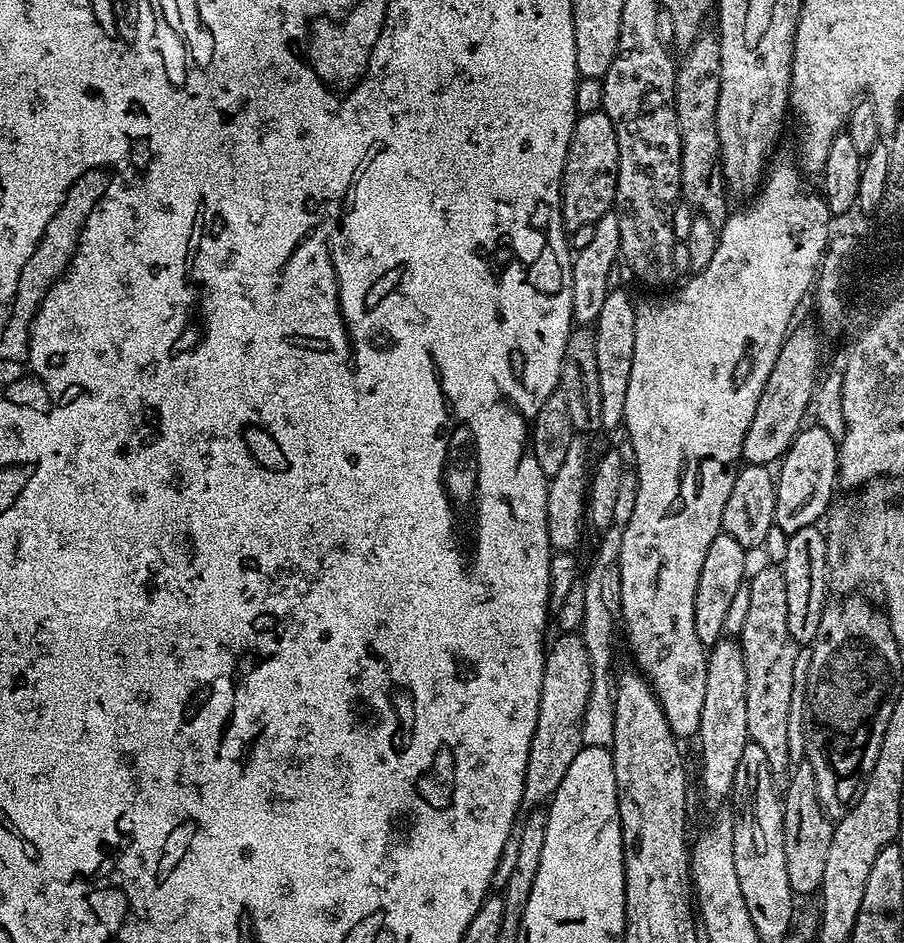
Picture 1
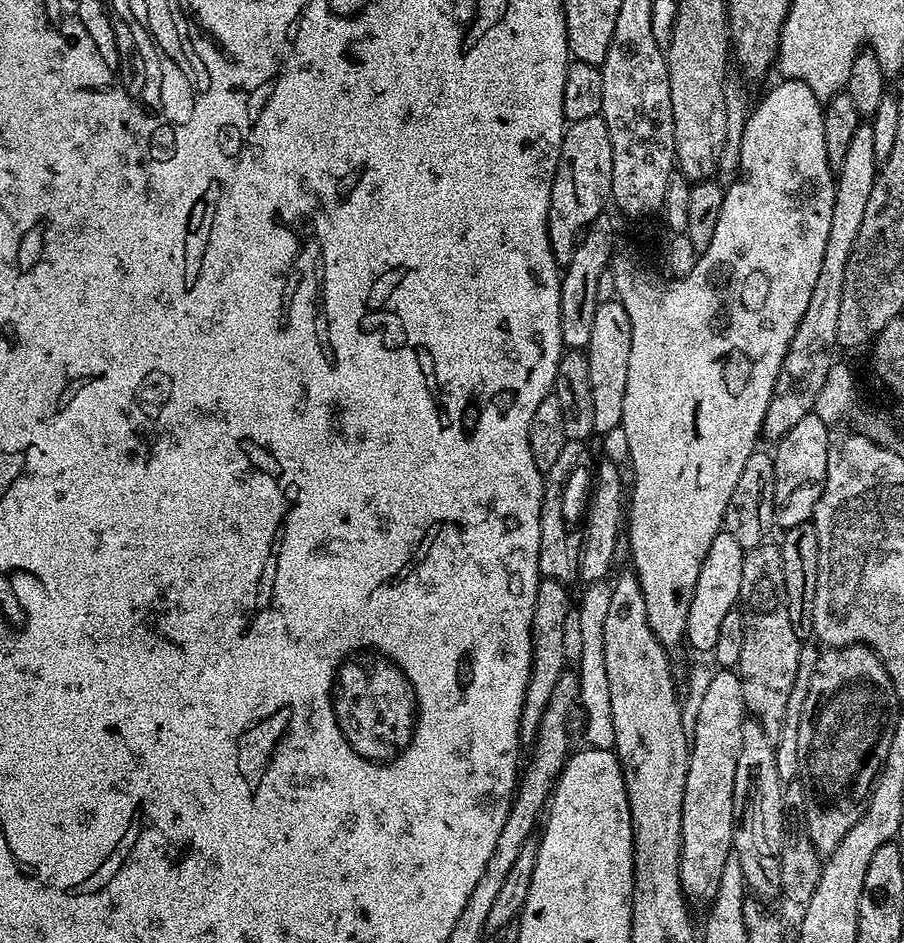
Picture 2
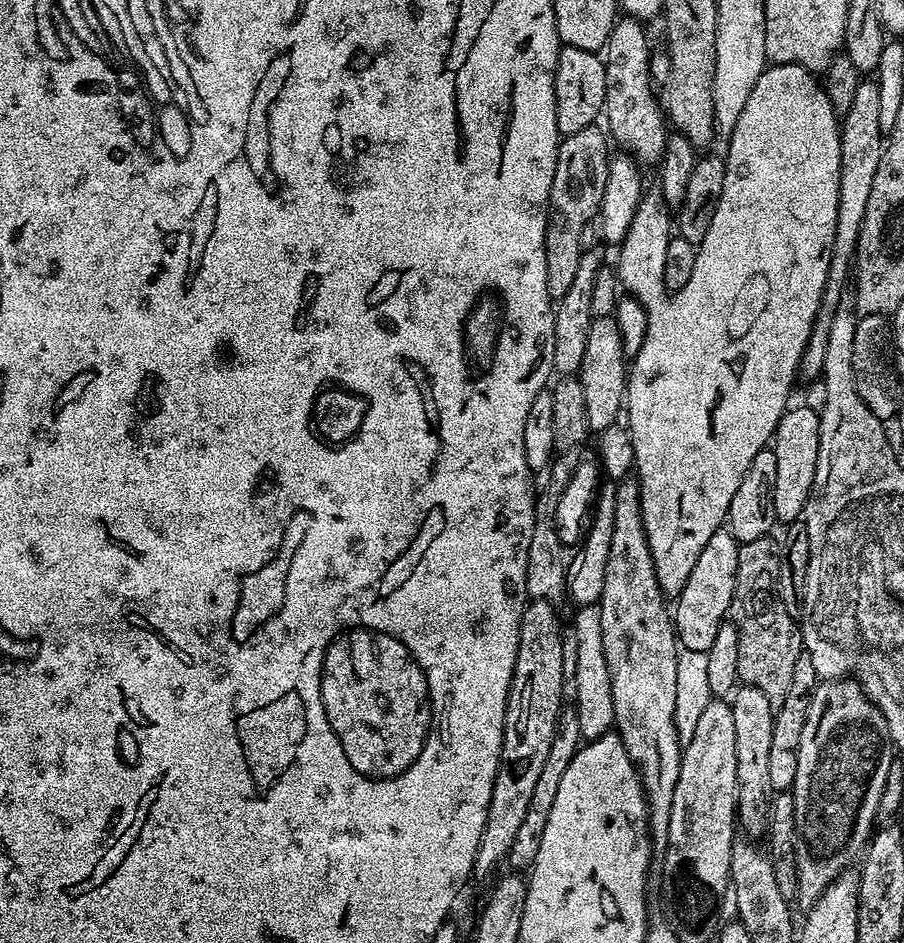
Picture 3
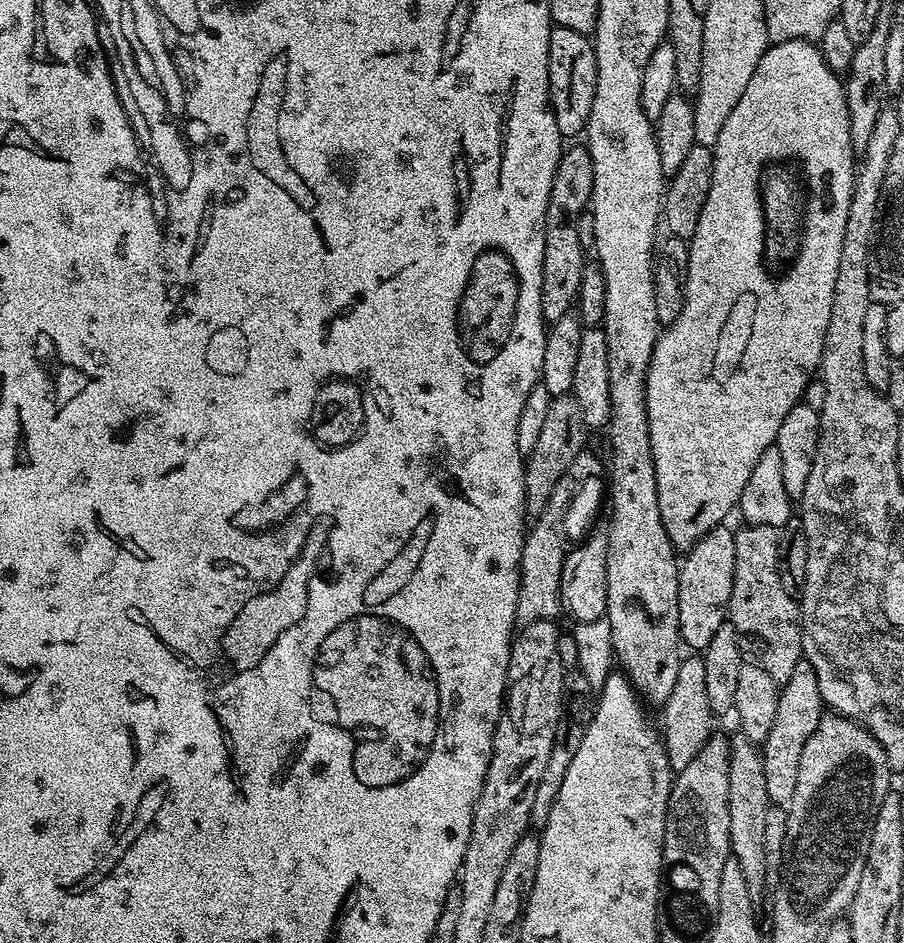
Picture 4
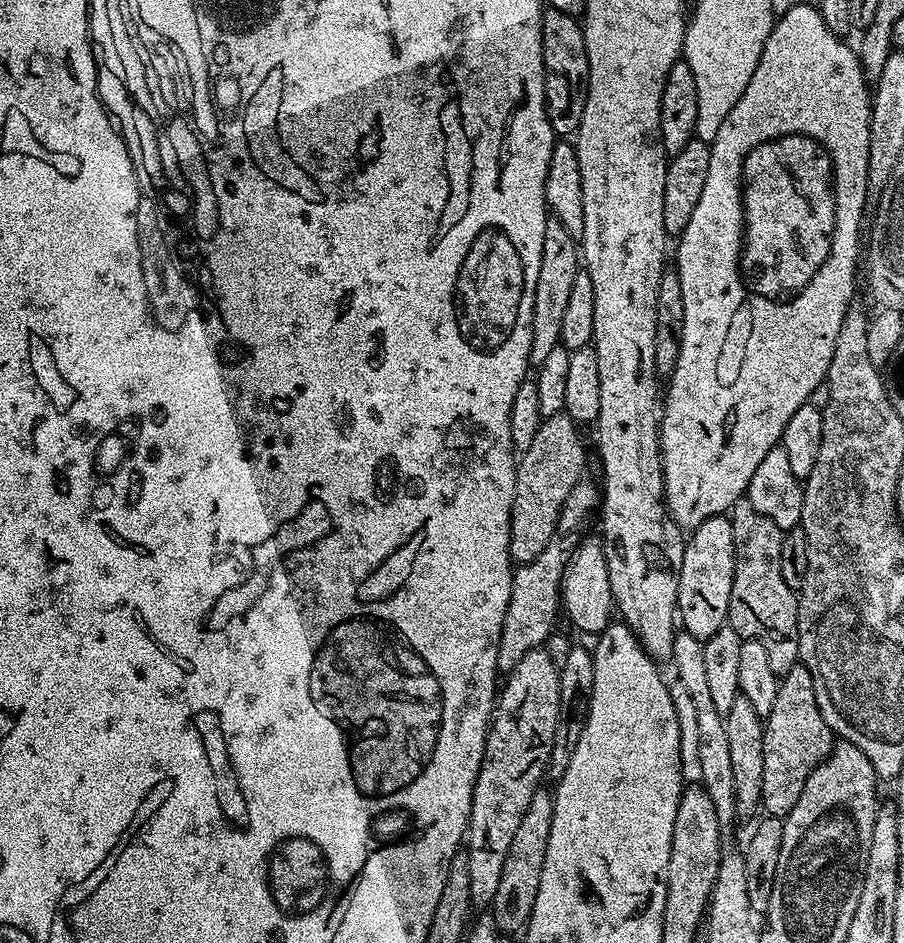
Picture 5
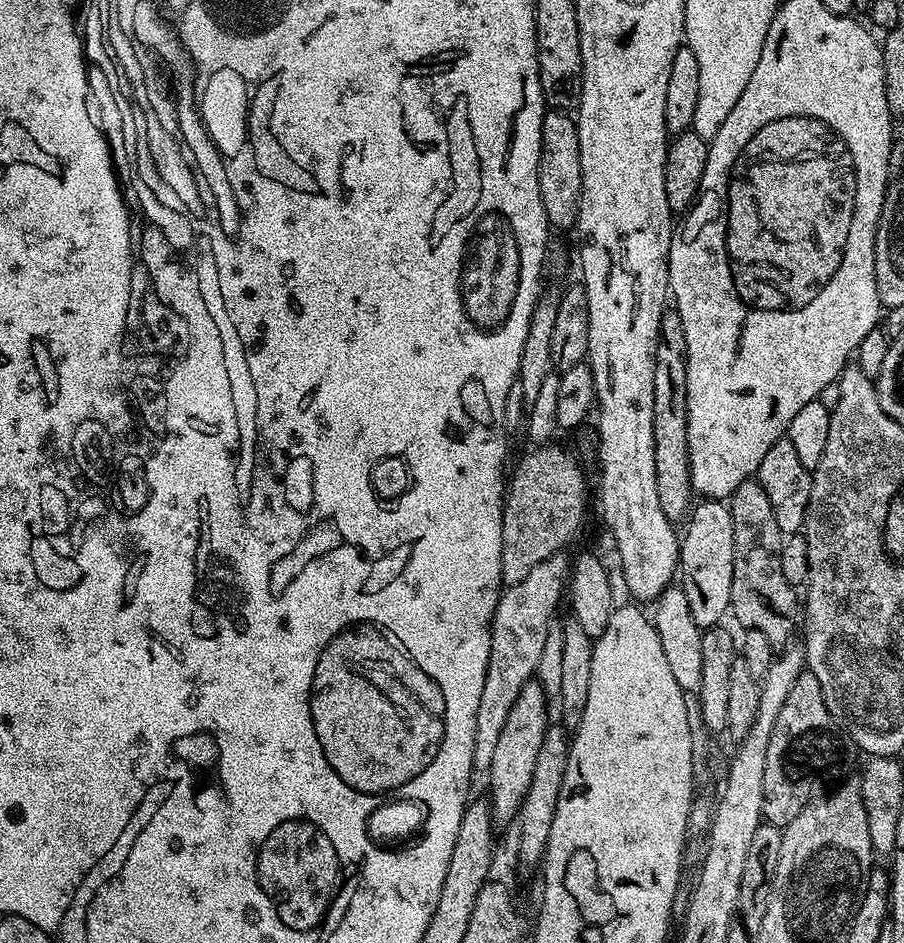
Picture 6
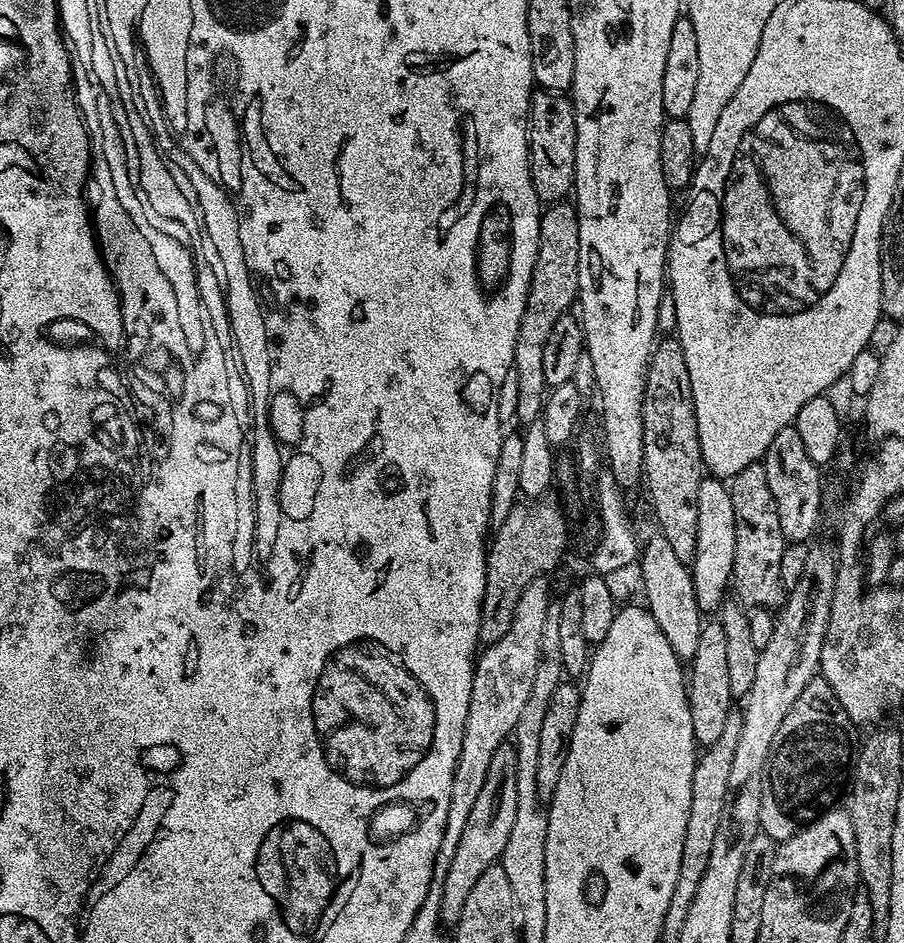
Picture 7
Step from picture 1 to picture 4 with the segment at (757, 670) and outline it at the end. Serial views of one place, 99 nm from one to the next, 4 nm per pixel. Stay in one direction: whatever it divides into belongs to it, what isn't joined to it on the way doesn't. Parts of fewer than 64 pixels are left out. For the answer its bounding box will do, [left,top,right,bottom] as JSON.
[727,524,804,686]

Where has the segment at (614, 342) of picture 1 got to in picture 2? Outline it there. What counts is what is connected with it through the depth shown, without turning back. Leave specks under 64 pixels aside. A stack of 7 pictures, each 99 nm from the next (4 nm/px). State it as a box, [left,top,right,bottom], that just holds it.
[586,299,632,432]

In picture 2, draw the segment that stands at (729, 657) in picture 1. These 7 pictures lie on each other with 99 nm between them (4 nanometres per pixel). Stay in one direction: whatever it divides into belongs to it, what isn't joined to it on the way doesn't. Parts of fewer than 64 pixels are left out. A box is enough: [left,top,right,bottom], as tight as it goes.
[680,670,745,906]

